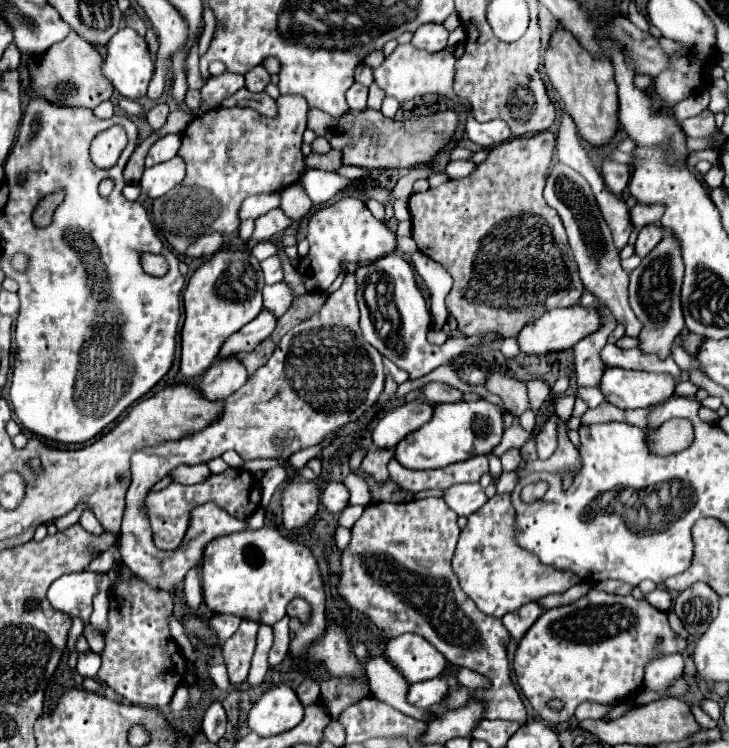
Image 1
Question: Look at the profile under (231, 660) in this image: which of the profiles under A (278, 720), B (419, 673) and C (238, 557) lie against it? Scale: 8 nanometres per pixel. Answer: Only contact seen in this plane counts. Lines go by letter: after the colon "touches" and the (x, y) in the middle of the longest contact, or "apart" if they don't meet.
A: apart
B: apart
C: touches (251, 620)

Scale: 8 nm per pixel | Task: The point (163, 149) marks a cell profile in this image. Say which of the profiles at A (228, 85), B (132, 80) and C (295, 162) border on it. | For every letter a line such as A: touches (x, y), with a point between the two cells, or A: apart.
A: apart
B: apart
C: touches (180, 144)

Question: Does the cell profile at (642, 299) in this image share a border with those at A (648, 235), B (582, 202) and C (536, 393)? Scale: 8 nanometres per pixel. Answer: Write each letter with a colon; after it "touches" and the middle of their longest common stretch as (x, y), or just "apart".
A: touches (656, 245)
B: touches (631, 307)
C: apart

